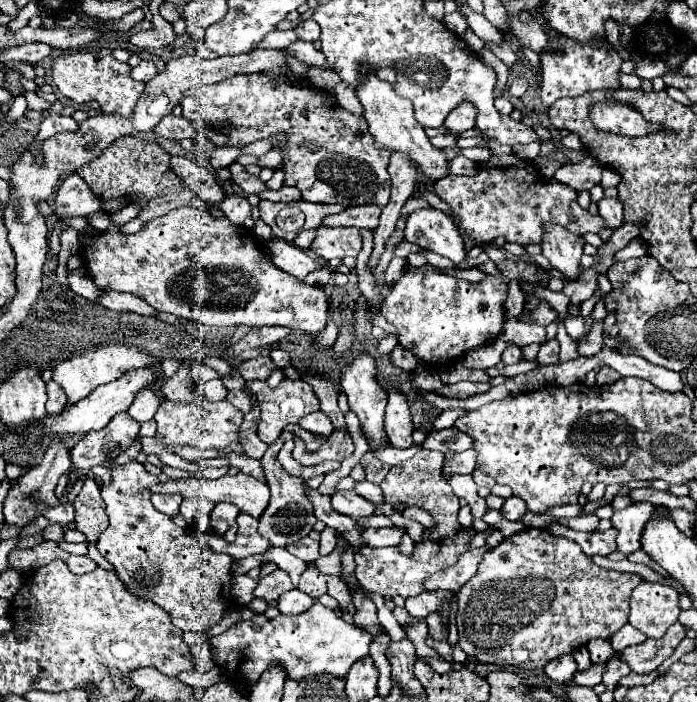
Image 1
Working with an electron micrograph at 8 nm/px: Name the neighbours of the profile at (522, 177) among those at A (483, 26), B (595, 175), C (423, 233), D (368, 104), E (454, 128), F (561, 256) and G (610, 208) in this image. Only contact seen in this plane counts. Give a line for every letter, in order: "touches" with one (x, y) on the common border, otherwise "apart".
A: apart
B: touches (567, 183)
C: touches (462, 239)
D: touches (439, 178)
E: apart
F: touches (558, 224)
G: touches (603, 219)

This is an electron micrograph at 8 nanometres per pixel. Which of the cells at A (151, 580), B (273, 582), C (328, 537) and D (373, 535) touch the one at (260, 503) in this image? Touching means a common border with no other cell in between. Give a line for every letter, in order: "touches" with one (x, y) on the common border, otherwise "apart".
A: touches (151, 486)
B: apart
C: apart
D: apart

